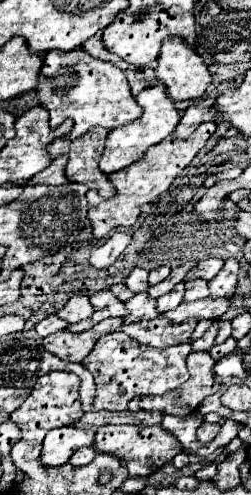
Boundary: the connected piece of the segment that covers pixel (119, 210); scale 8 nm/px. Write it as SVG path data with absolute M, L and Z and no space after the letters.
M204 122L184 140L168 136L158 146L152 146L144 154L144 158L140 158L138 162L128 166L130 170L120 170L120 172L110 174L108 178L116 188L116 194L112 198L100 198L94 190L90 190L86 196L88 196L88 220L92 222L94 238L102 240L110 234L110 230L114 230L118 226L132 226L140 216L140 208L144 204L150 204L152 200L156 200L162 192L166 192L170 188L172 180L192 162L192 158L206 144L206 140L214 134L214 130L216 130L214 122Z

